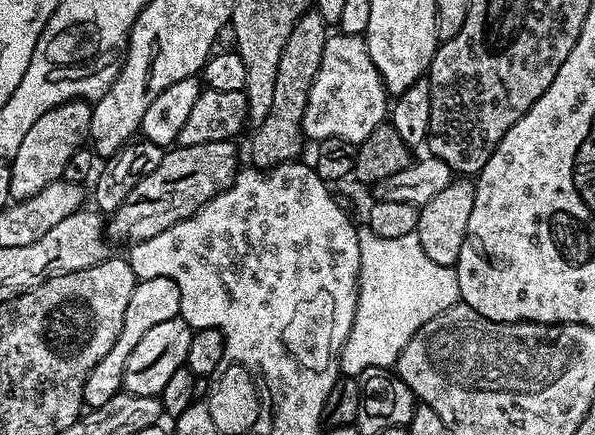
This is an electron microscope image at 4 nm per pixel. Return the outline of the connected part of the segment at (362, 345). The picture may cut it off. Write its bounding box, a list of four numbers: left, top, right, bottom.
[340,232,460,376]

